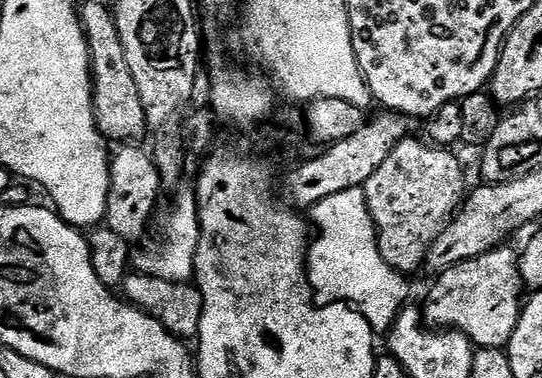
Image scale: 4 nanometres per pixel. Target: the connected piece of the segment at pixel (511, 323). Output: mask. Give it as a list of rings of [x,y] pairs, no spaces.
[[[500,245],[494,251],[486,251],[481,257],[473,257],[469,261],[461,261],[448,271],[442,272],[439,279],[431,287],[427,295],[427,304],[422,304],[422,316],[432,328],[454,329],[467,335],[476,348],[506,348],[513,337],[513,329],[517,329],[519,312],[525,302],[525,289],[519,273],[519,256],[511,245]]]

